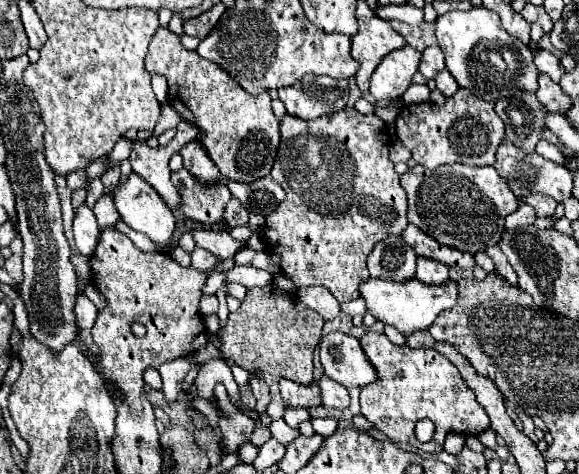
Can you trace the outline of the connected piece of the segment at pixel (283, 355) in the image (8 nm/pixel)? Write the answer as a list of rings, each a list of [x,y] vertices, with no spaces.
[[[275,284],[249,288],[239,310],[229,314],[225,330],[219,334],[227,360],[239,364],[249,374],[271,374],[297,384],[313,384],[313,352],[321,340],[325,320],[307,308],[295,294],[279,290]]]

